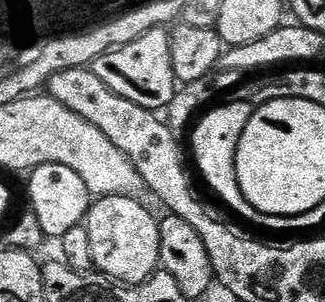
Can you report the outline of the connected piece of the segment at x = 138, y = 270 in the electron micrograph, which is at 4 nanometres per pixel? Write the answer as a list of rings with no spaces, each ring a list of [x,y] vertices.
[[[101,197],[91,202],[85,222],[95,269],[125,285],[139,285],[160,268],[159,221],[135,197]]]

